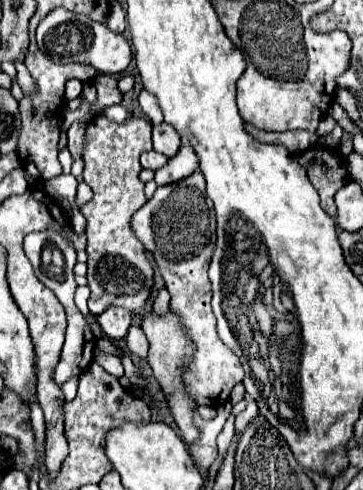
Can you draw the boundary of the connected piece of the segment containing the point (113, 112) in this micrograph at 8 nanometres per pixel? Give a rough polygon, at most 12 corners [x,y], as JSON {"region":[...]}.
{"region":[[111,105],[99,115],[111,121],[127,119],[129,111],[121,105]]}

